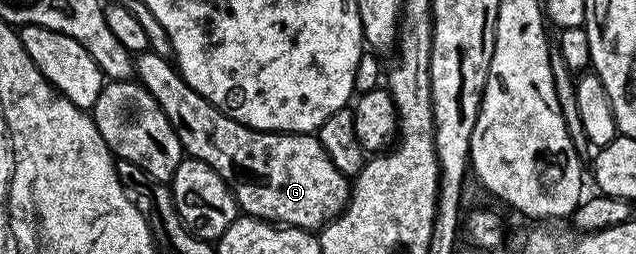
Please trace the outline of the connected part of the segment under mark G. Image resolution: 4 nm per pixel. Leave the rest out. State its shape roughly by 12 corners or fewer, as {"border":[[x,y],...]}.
{"border":[[135,58],[185,154],[241,214],[319,230],[350,181],[311,133],[228,117],[169,58]]}

